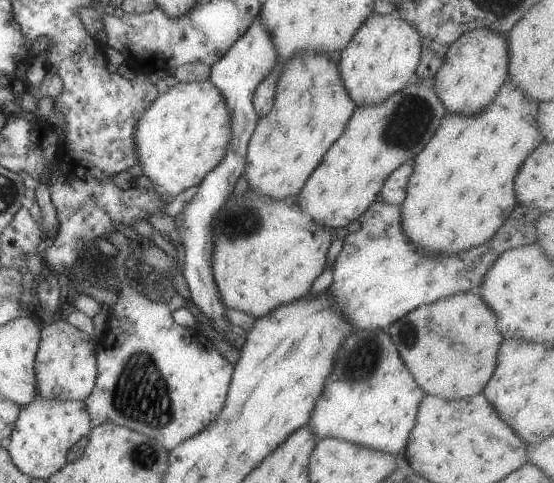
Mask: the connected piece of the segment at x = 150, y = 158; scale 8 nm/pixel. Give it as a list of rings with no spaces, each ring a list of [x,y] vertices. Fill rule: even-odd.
[[[206,79],[205,81],[174,83],[165,94],[158,95],[139,116],[135,124],[133,139],[137,163],[142,174],[149,178],[167,201],[184,189],[198,185],[207,172],[210,172],[225,155],[230,140],[230,115],[220,91]]]

